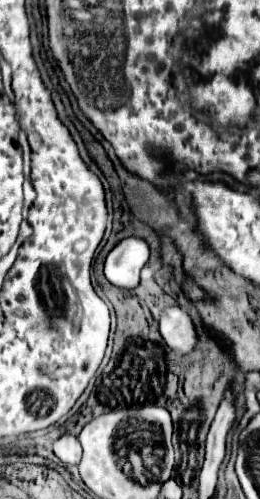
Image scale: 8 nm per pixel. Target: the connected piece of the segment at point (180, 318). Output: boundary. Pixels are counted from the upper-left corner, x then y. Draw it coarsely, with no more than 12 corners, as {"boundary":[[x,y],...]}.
{"boundary":[[179,306],[161,310],[159,332],[171,350],[189,354],[197,336]]}

